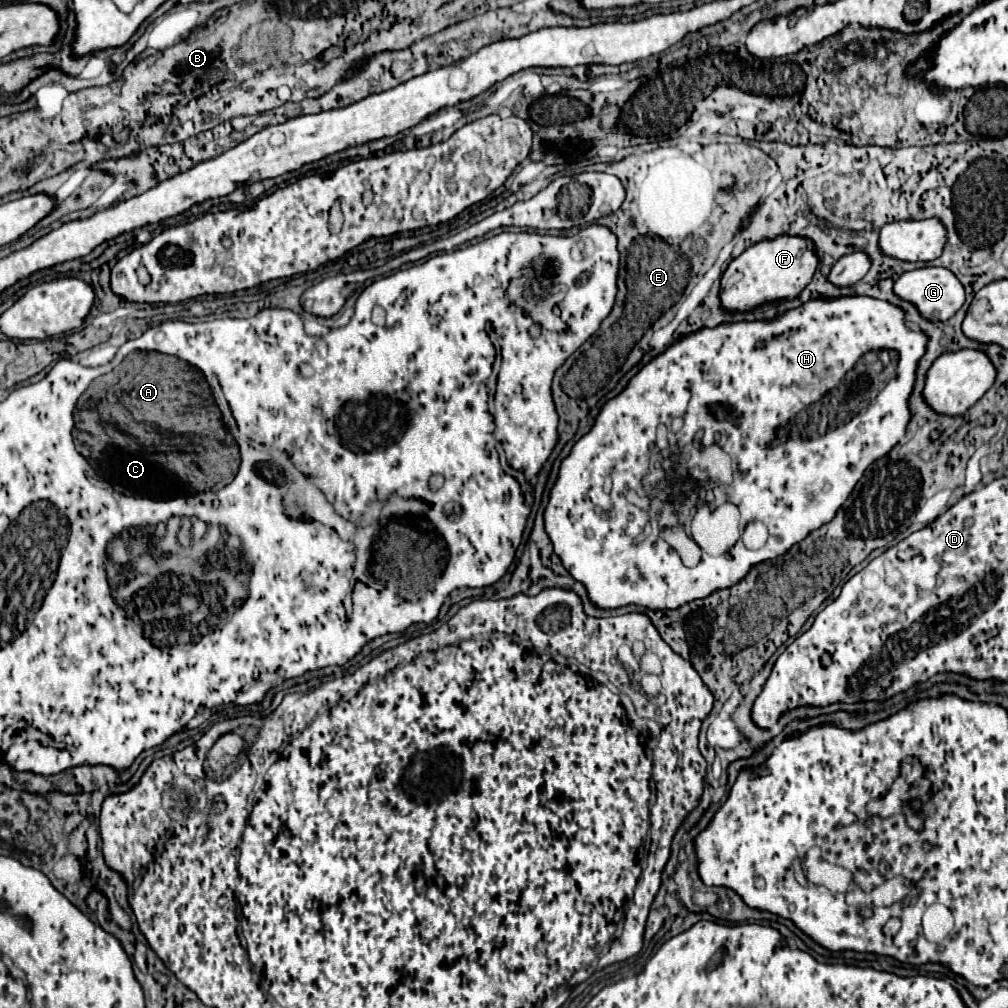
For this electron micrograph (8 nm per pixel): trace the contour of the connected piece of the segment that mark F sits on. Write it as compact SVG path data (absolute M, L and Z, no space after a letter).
M778 236L774 240L764 240L730 262L720 280L720 306L730 312L748 312L762 304L778 304L784 300L794 300L812 280L818 266L812 242L800 236Z

